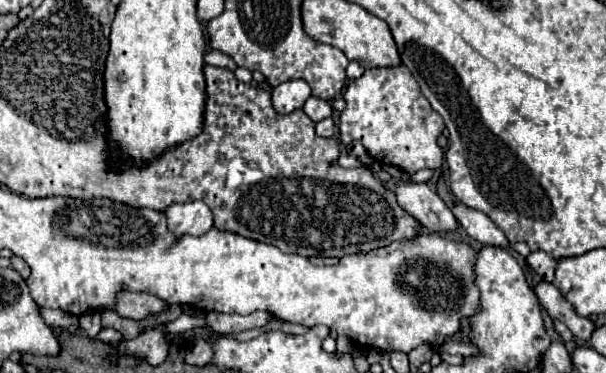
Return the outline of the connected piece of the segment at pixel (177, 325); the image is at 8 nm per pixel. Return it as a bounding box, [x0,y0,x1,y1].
[167,313,209,333]

